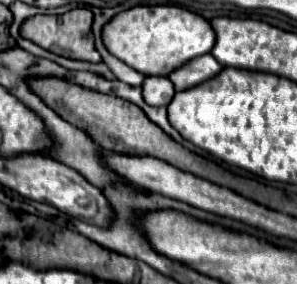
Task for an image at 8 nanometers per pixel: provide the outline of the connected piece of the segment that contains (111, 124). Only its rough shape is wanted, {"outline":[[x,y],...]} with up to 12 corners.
{"outline":[[59,77],[27,85],[91,141],[243,195],[245,177],[173,141],[139,107]]}

